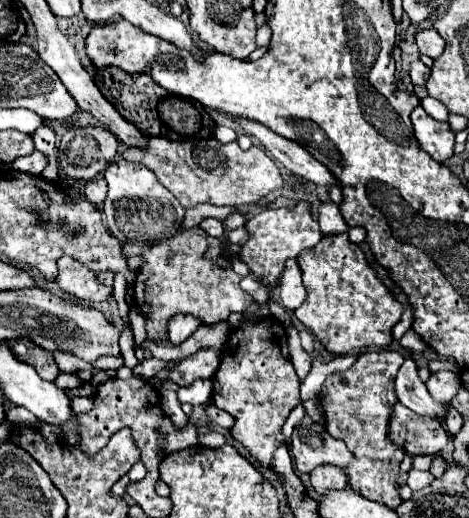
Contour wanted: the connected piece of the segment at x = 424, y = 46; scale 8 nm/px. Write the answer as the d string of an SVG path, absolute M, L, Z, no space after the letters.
M419 30L415 38L417 38L419 52L425 56L431 56L433 60L439 58L439 54L443 54L445 50L445 42L437 30Z

